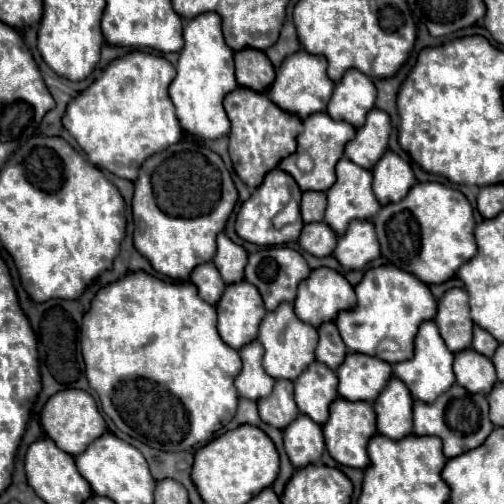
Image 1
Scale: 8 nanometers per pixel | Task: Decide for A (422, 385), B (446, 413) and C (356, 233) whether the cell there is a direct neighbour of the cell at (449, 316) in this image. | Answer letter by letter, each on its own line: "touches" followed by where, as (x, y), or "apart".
A: touches (442, 337)
B: apart
C: apart

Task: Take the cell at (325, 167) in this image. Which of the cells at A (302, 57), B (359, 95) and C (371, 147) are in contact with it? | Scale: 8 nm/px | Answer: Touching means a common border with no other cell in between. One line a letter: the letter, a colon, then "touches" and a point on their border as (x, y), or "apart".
A: touches (313, 114)
B: touches (340, 121)
C: touches (348, 141)

